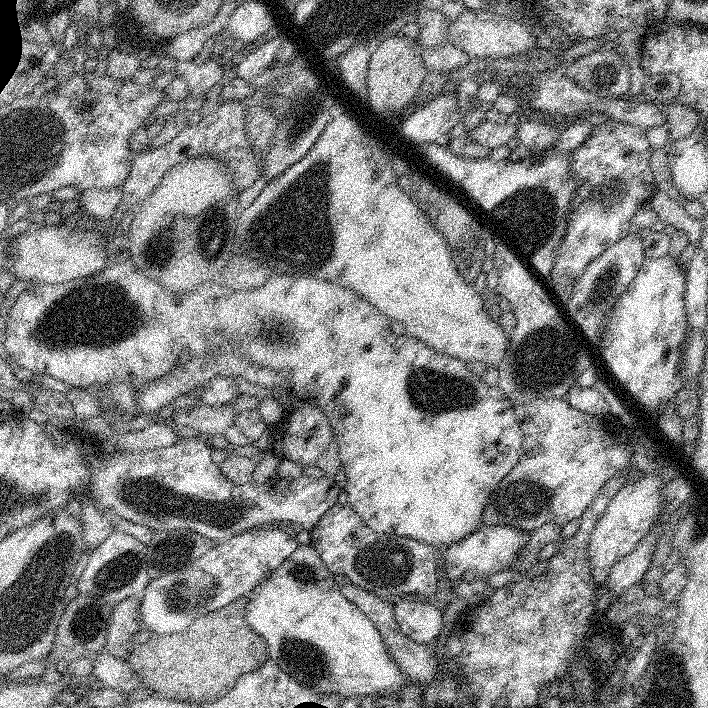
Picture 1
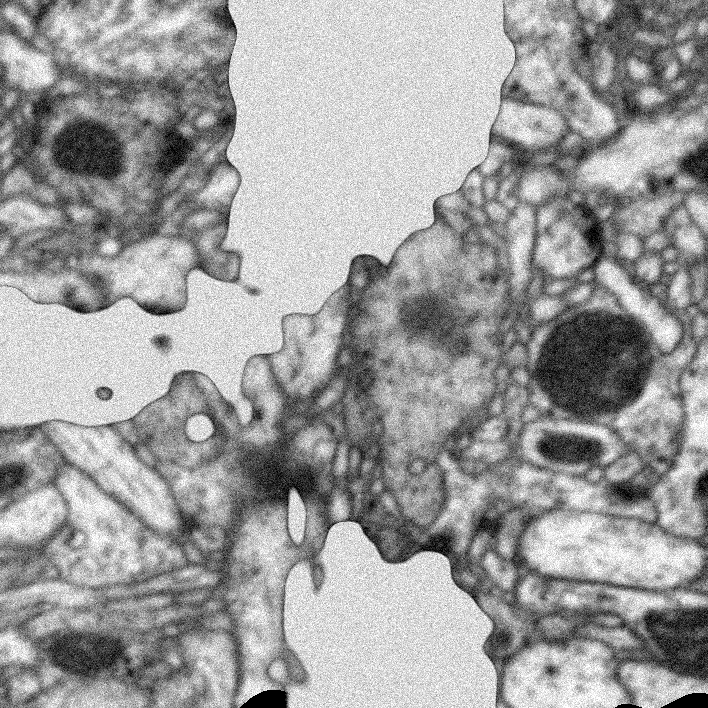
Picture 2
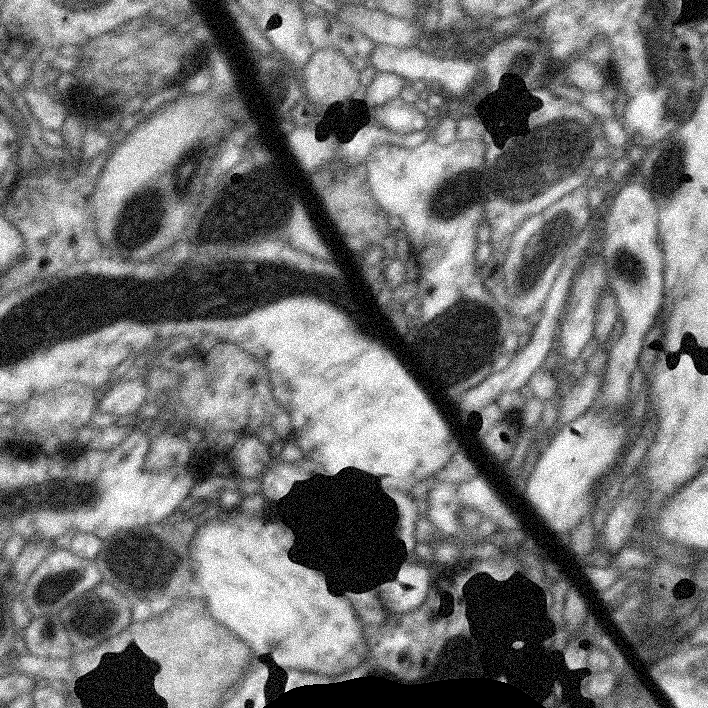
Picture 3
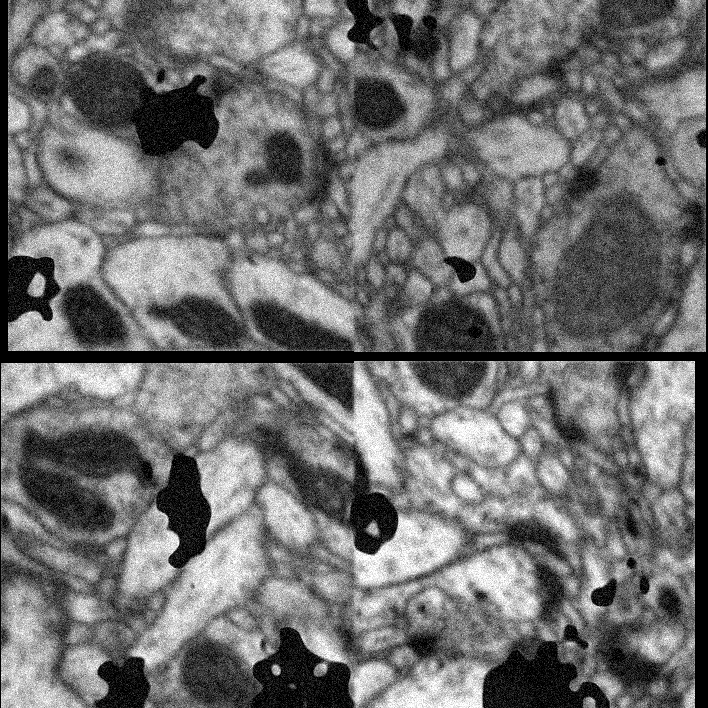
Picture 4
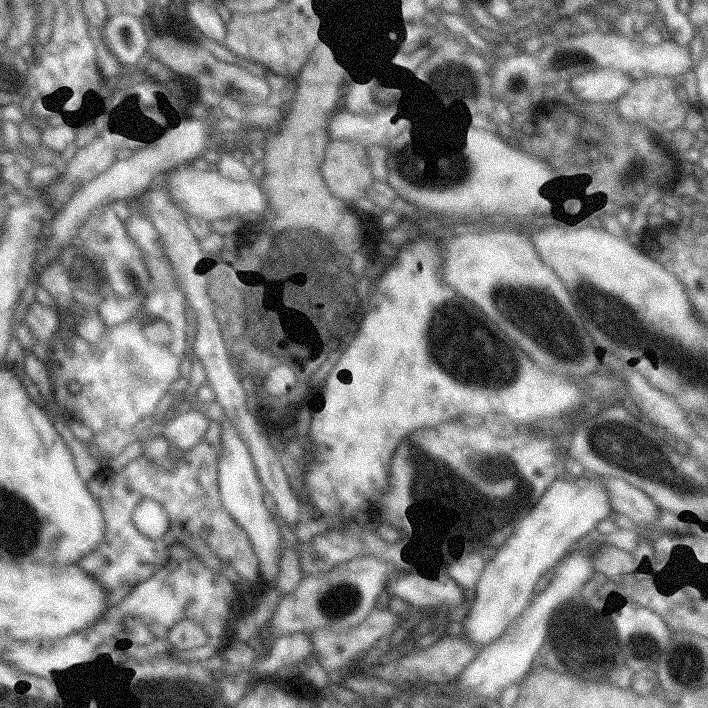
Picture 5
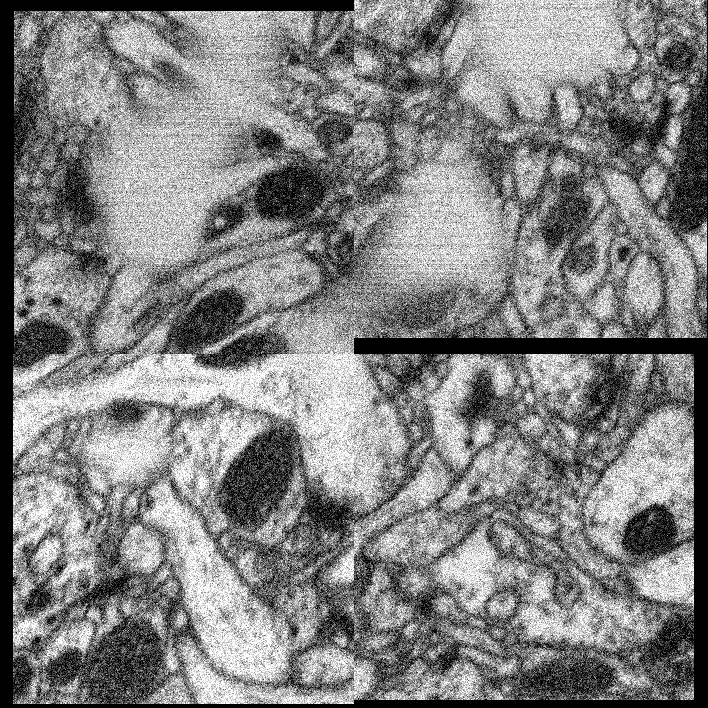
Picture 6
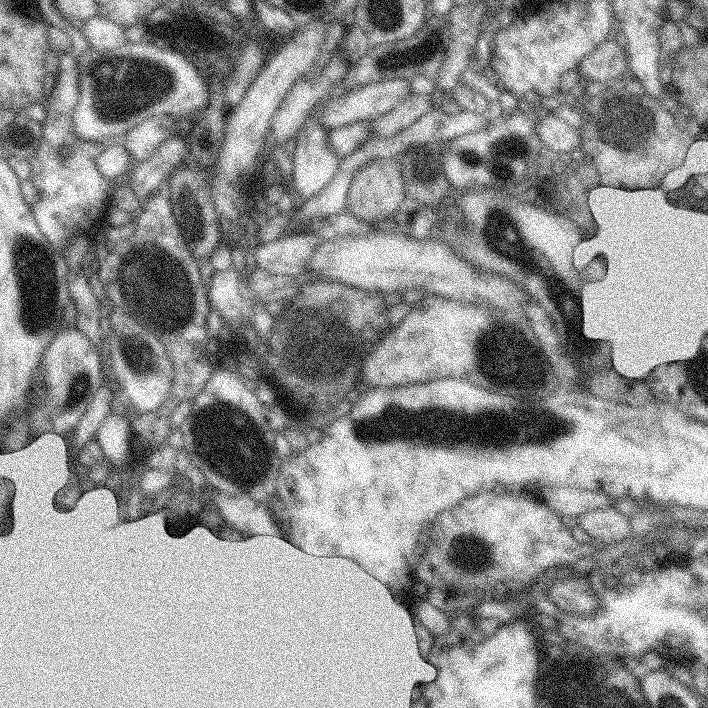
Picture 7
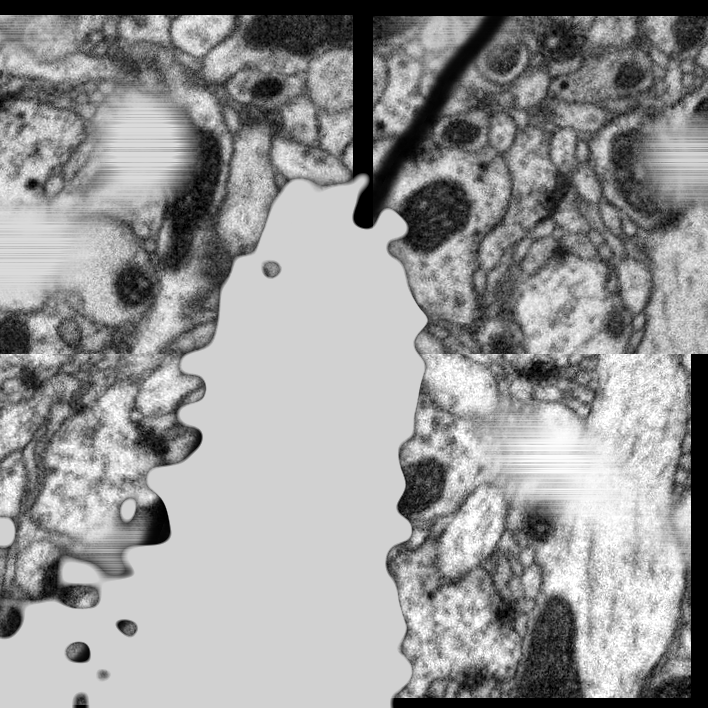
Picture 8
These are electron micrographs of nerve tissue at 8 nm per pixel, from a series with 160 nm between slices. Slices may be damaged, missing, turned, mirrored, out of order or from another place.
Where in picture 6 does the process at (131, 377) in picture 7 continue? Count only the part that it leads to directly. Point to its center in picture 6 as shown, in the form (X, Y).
(585, 266)

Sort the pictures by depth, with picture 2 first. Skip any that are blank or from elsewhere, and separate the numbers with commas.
2, 4, 5, 6, 7, 3, 1, 8

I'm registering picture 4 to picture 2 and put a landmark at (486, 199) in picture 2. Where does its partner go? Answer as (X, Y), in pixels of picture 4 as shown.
(564, 162)

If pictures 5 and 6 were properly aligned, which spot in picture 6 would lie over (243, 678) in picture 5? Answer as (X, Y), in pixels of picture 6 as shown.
(457, 654)

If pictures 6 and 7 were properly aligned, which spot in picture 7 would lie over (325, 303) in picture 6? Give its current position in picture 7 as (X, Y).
(405, 366)

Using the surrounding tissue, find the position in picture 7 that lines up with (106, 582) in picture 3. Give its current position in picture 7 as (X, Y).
(613, 700)

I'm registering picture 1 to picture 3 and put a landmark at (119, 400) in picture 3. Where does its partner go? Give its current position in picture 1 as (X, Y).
(179, 420)

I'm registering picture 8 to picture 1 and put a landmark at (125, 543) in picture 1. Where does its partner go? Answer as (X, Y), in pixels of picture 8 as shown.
(51, 562)

